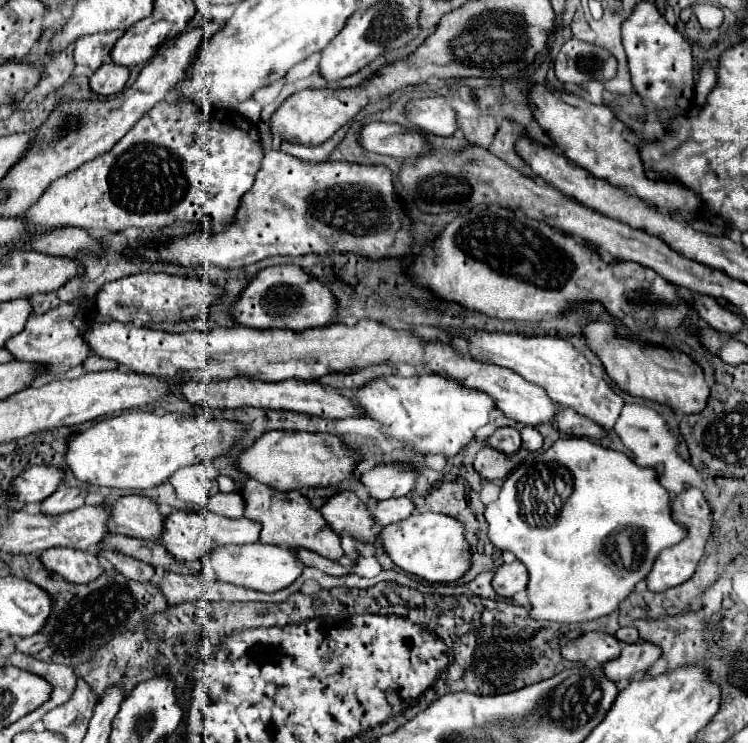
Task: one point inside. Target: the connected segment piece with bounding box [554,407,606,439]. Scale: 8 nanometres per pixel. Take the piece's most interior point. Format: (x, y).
(567, 421)

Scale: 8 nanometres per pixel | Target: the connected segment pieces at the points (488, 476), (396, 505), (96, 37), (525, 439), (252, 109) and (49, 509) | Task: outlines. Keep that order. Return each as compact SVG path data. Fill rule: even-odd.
M482 447L476 453L474 459L474 469L480 477L484 477L486 481L496 481L496 479L504 479L510 471L514 471L524 459L518 453L506 455L500 453L492 447Z
M396 497L388 501L378 501L376 507L372 505L372 513L380 525L390 525L404 521L412 515L416 505L410 501L410 497Z
M108 31L108 33L94 33L80 37L76 41L74 49L74 61L76 65L86 65L90 69L98 69L110 55L110 49L114 47L116 39L120 37L120 31Z
M524 427L522 431L522 449L528 449L528 451L538 451L542 447L542 435L534 429L534 427Z
M250 97L248 101L238 103L238 105L236 105L236 111L238 111L242 117L250 119L252 123L258 123L260 113L262 113L262 107L260 107L260 103L256 103L256 99L254 99L254 97Z
M60 485L56 493L52 493L44 503L42 503L42 513L48 515L60 515L60 513L68 513L78 509L80 505L84 505L88 491L82 487L66 487Z

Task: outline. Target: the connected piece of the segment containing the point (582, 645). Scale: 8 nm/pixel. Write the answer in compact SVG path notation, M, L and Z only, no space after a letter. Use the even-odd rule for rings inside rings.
M586 633L574 641L570 641L568 645L562 647L562 657L568 661L582 661L587 669L594 670L612 659L616 659L622 651L620 641L614 635L608 633ZM588 659L594 659L589 660ZM598 661L598 663L596 662Z

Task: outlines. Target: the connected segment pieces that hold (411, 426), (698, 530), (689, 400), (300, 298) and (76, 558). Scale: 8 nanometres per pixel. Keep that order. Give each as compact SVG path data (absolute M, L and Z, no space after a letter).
M436 373L406 379L386 375L356 391L352 397L370 417L382 423L388 437L412 443L418 453L444 453L446 457L456 455L464 445L468 445L476 431L490 421L490 413L496 409L496 403L488 393Z
M688 487L684 493L672 497L672 515L674 515L674 519L676 519L678 523L686 525L688 535L684 537L684 541L680 541L680 543L674 545L674 547L664 549L664 551L658 555L658 559L656 559L654 567L652 567L652 571L650 571L648 577L646 577L646 583L648 583L648 589L650 589L650 591L666 591L668 587L676 587L676 585L680 585L680 583L684 583L684 581L688 581L688 579L692 577L692 573L696 571L698 561L704 557L706 541L708 541L708 537L710 537L710 533L712 533L710 513L712 513L712 511L710 511L710 507L706 505L706 499L704 499L702 491L696 489L696 487Z
M590 321L584 327L584 335L586 335L588 347L604 363L608 377L624 393L668 405L670 409L682 411L682 413L700 413L708 405L710 387L704 379L704 371L686 353L670 351L670 349L664 349L658 345L616 339L612 323Z
M276 265L262 269L242 291L240 301L230 307L232 321L254 329L290 329L304 331L324 327L336 315L336 299L326 285L320 285L310 273L296 265Z
M48 549L40 555L40 559L50 571L72 583L90 583L104 573L98 557L80 549Z

